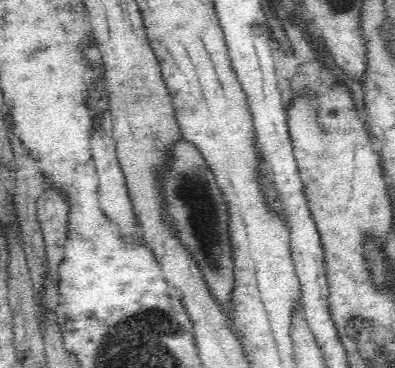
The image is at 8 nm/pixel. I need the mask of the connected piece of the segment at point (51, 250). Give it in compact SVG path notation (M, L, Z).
M56 192L43 194L37 200L37 215L41 222L45 251L48 264L48 273L52 275L52 280L58 280L58 262L62 260L64 252L62 246L66 242L66 218L68 218L68 204L62 196Z

